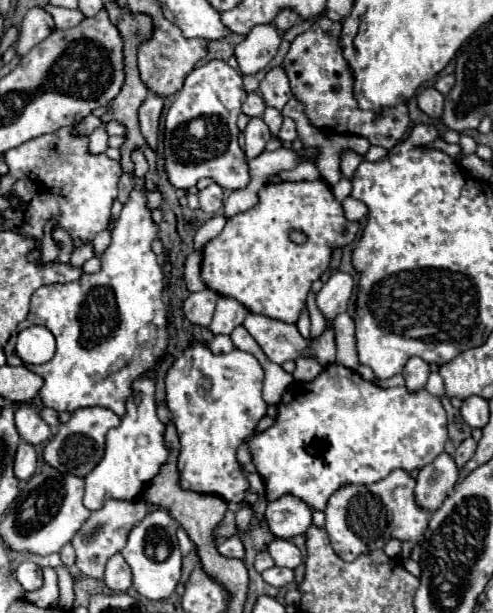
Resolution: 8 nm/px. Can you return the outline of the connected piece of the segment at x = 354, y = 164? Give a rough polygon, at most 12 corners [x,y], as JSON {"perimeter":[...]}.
{"perimeter":[[351,149],[341,151],[343,177],[351,179],[363,157]]}

